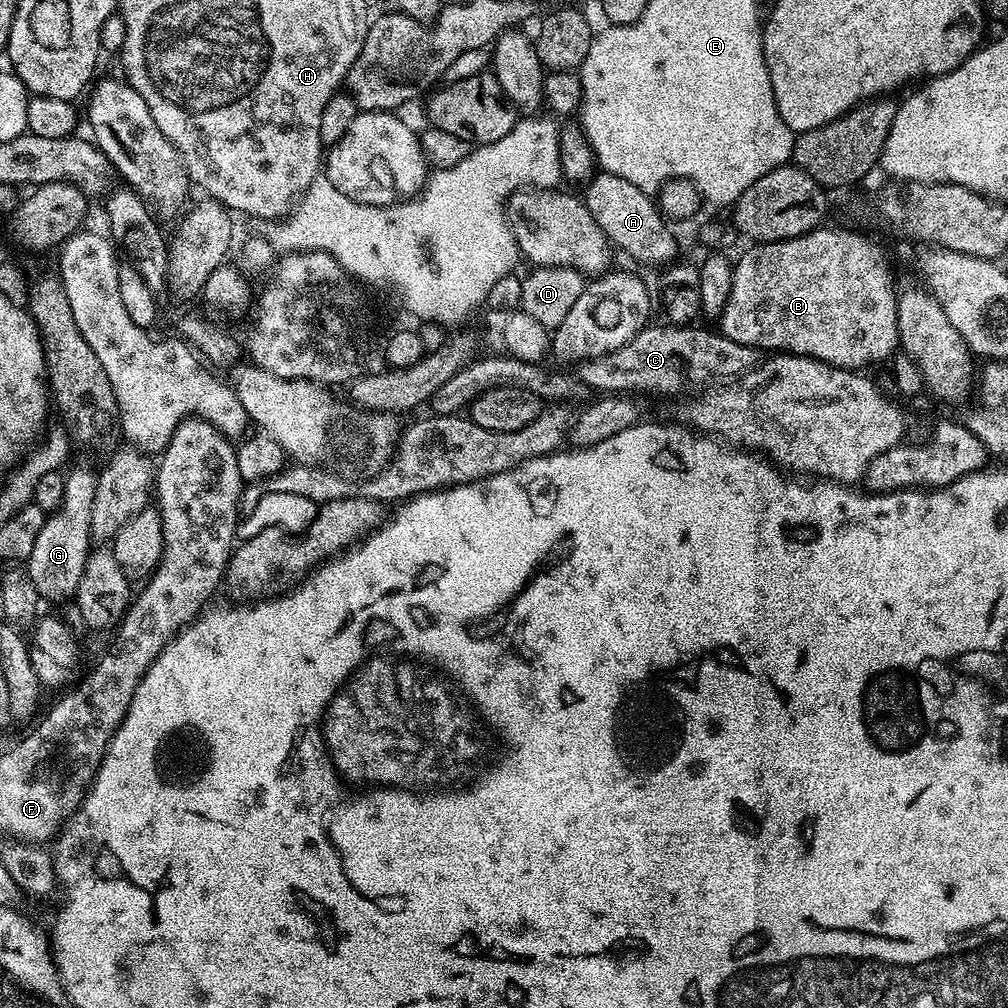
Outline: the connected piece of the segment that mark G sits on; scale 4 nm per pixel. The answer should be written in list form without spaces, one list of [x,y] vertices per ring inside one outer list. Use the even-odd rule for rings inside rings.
[[[84,464],[71,468],[67,469],[64,477],[65,493],[62,495],[61,504],[54,512],[45,515],[42,530],[39,531],[34,548],[26,561],[30,582],[34,582],[34,590],[38,590],[40,599],[44,602],[68,602],[75,597],[78,582],[82,582],[84,567],[90,555],[90,518],[94,506],[97,473],[91,472]]]

